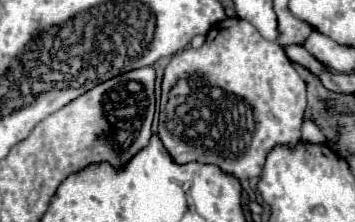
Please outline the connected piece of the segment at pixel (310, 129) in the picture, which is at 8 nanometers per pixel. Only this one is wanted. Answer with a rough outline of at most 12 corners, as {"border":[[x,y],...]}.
{"border":[[307,120],[303,124],[303,142],[323,144],[327,138]]}

